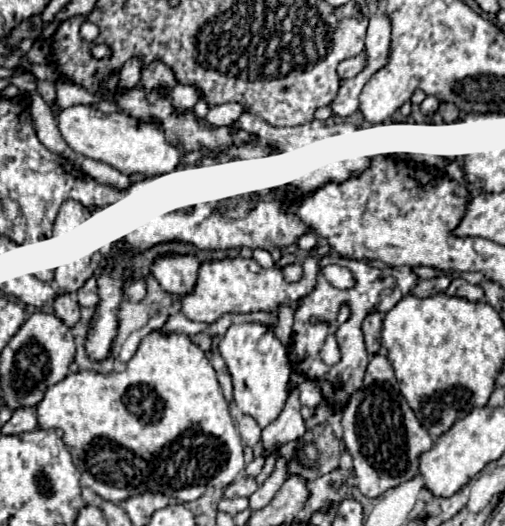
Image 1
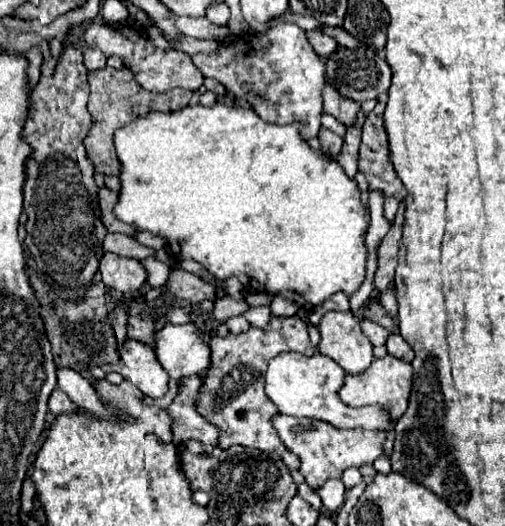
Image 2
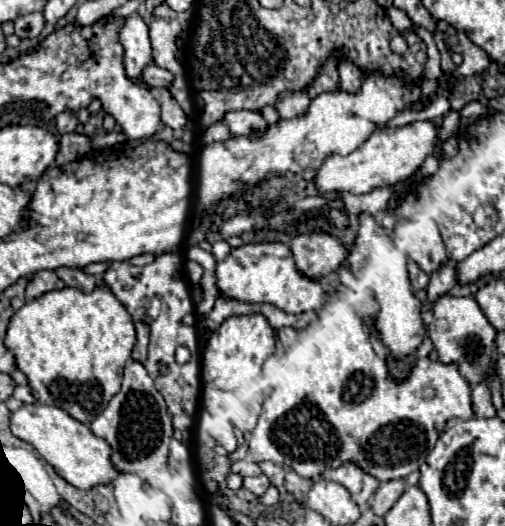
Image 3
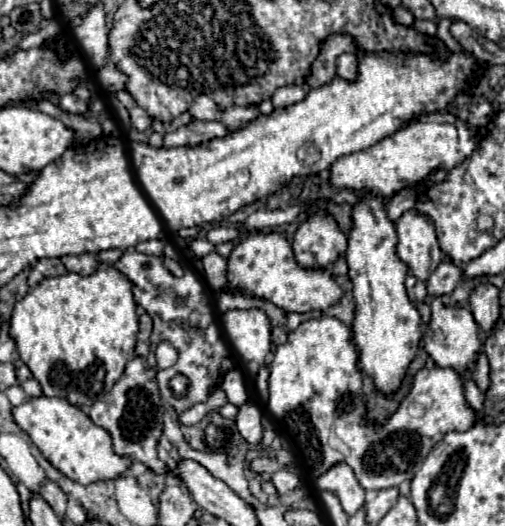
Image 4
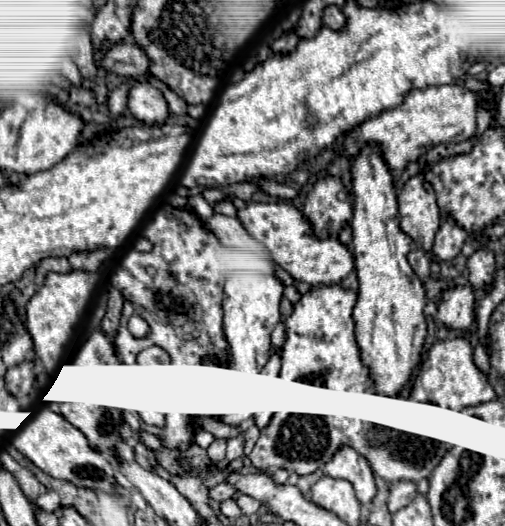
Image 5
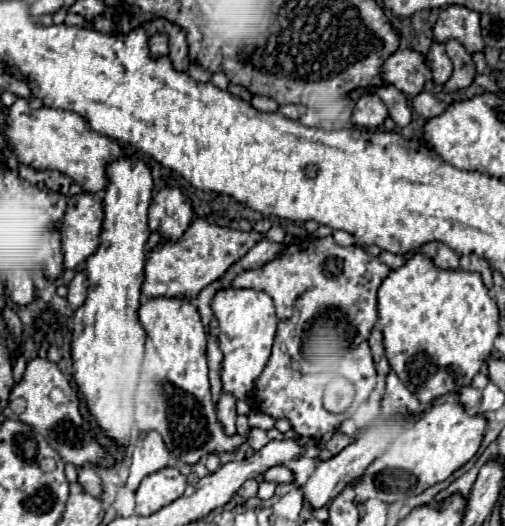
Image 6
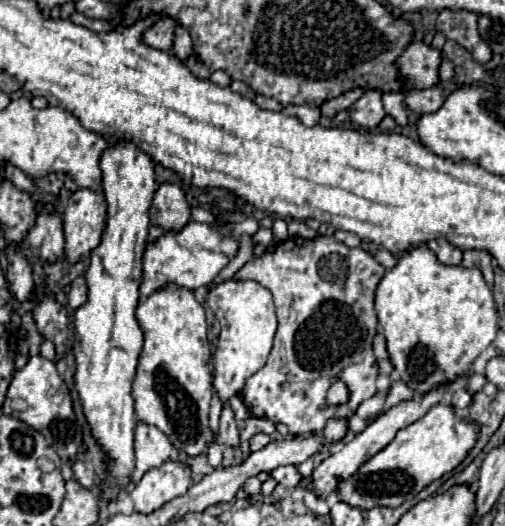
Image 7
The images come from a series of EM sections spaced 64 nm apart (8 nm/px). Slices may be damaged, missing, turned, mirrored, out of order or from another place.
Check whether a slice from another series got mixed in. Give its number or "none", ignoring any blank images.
2

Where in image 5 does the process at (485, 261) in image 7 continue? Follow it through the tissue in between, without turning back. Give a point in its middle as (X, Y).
(51, 264)

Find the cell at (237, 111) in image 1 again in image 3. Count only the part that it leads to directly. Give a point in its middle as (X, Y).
(242, 122)

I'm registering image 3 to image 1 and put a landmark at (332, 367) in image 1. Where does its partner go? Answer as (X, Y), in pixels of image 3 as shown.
(183, 366)

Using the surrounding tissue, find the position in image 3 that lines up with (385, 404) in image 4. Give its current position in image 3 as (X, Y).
(395, 392)

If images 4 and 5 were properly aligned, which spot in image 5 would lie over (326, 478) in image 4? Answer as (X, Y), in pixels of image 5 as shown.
(336, 471)

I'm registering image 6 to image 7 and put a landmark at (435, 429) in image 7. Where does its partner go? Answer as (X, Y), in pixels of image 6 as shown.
(435, 429)

